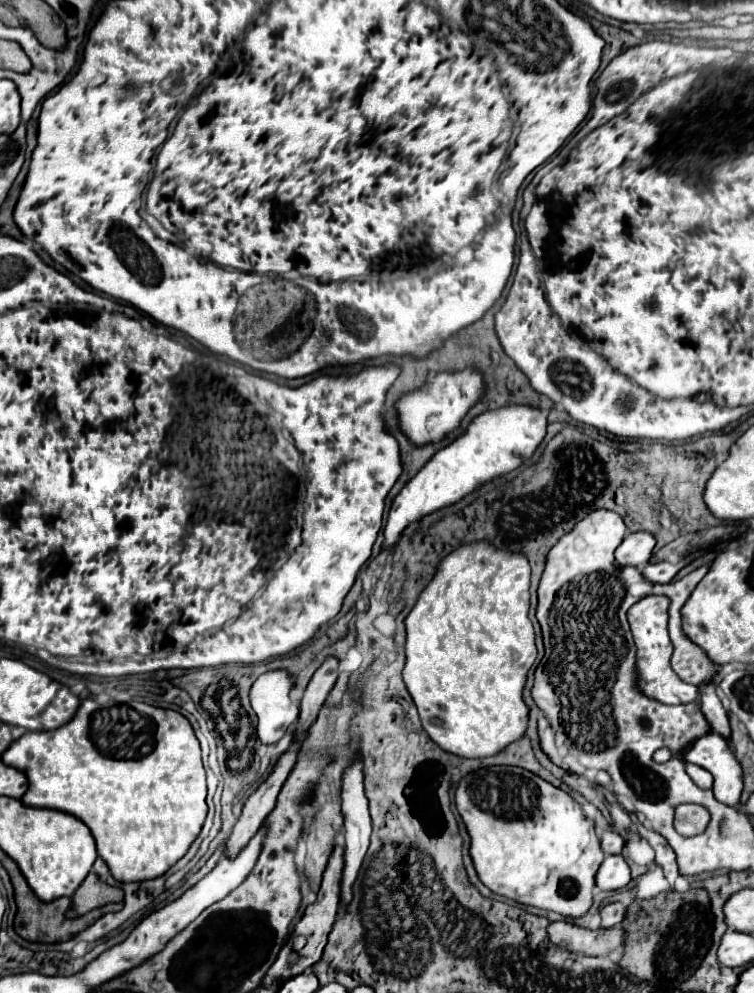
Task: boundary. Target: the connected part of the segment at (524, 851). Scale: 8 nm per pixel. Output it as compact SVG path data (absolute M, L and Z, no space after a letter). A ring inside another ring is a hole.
M493 765L461 777L455 791L455 805L471 837L469 855L473 859L479 881L487 885L493 893L539 909L543 909L543 901L547 897L547 911L555 911L567 917L581 917L589 911L593 903L595 873L605 855L599 847L595 829L577 829L593 827L593 821L585 817L581 805L571 795L553 787L551 783L543 781L523 767Z

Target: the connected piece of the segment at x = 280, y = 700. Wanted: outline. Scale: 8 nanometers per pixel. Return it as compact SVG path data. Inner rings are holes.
M285 669L267 671L255 679L249 691L251 707L257 713L257 735L265 745L277 743L299 717L299 707L291 701L293 679Z

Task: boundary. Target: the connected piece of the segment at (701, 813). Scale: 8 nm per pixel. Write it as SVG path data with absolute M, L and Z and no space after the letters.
M679 805L675 811L675 829L681 835L697 835L709 825L709 811L703 805Z

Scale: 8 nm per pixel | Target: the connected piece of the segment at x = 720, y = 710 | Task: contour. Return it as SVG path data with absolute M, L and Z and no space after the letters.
M703 685L701 689L701 703L703 703L703 713L707 717L707 721L713 727L713 733L719 733L721 737L729 737L731 729L729 729L729 719L727 719L727 711L721 705L717 693L715 693L715 685Z

